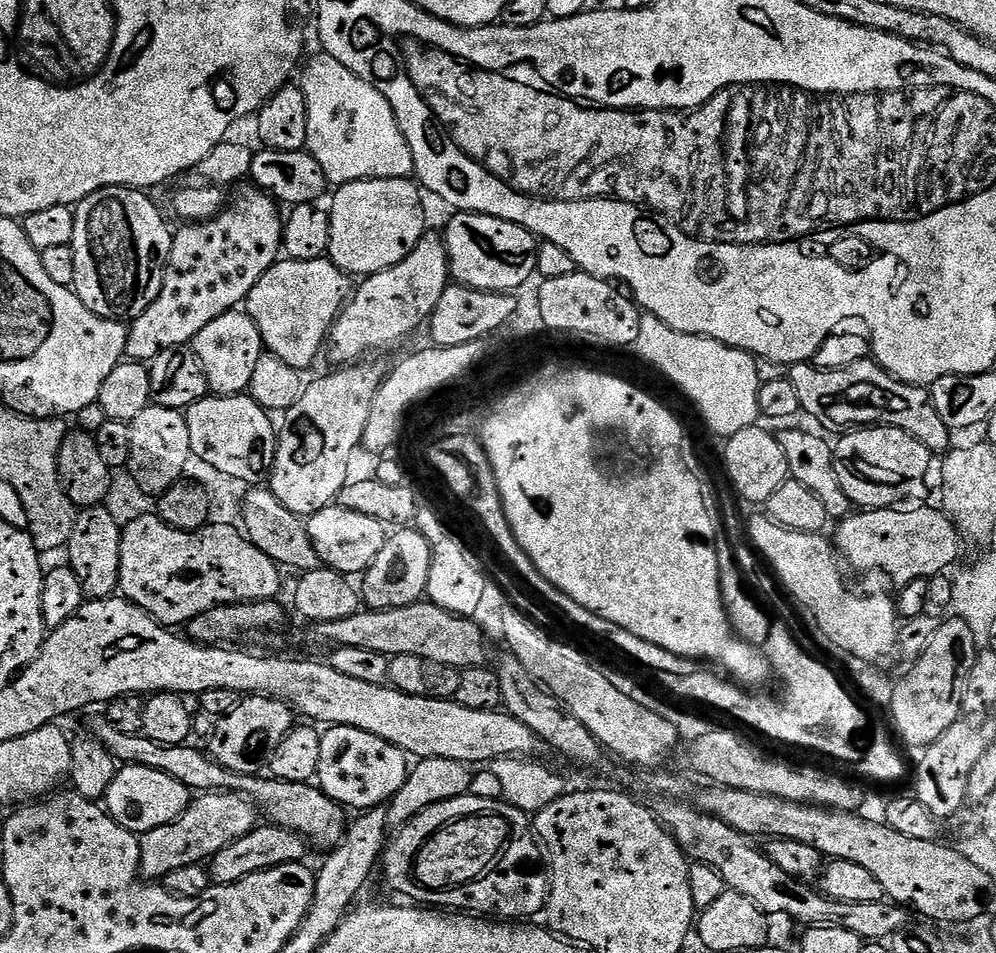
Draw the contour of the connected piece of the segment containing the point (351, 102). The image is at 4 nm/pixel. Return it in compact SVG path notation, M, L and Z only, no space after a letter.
M327 54L309 55L304 68L302 87L308 117L306 118L306 151L322 166L322 174L326 174L329 185L339 186L355 180L407 180L415 173L414 158L410 154L410 146L400 129L398 118L382 98L382 94L370 82L366 82L356 72L346 70L338 58Z

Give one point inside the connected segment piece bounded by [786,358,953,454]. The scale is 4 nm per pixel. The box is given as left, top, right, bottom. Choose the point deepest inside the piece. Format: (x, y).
(853, 396)

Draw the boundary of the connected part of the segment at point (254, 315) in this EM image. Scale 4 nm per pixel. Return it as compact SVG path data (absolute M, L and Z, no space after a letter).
M284 258L273 264L270 270L266 270L266 274L262 274L262 278L258 278L246 301L248 317L252 319L254 326L258 326L258 334L265 349L282 362L286 362L286 366L307 370L319 358L320 352L322 356L332 330L332 323L340 317L340 311L350 299L348 280L350 281L349 273L343 272L327 258L310 262Z

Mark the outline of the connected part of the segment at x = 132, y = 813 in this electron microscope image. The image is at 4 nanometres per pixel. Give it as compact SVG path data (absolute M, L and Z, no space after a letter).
M128 762L117 771L110 790L105 794L103 803L109 816L126 830L143 834L158 830L158 826L173 824L194 799L193 793L178 778L157 768L147 768L135 762Z

